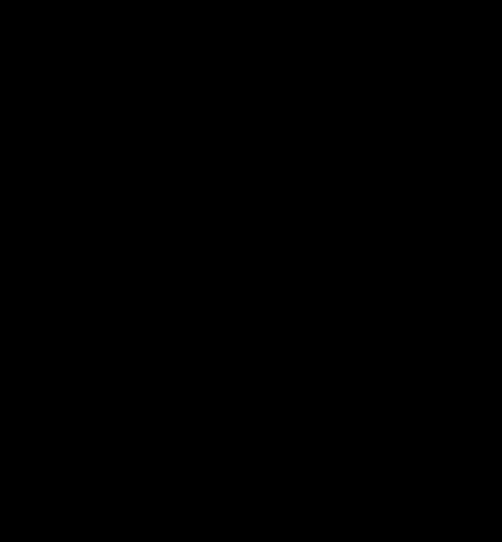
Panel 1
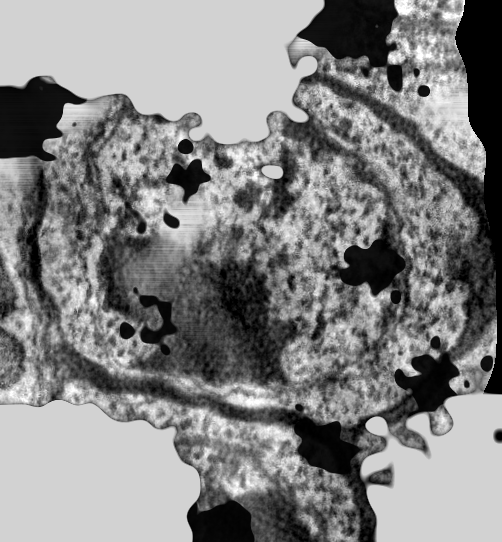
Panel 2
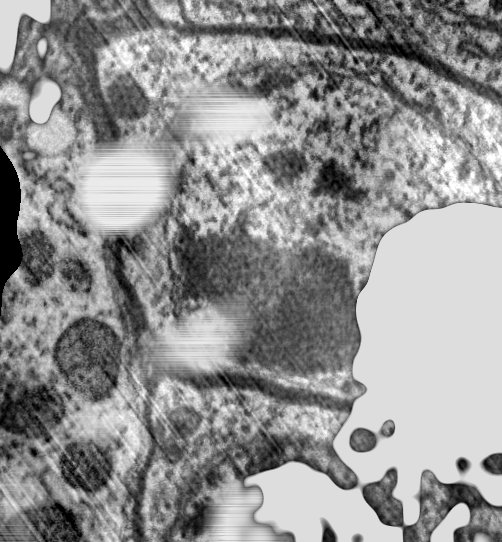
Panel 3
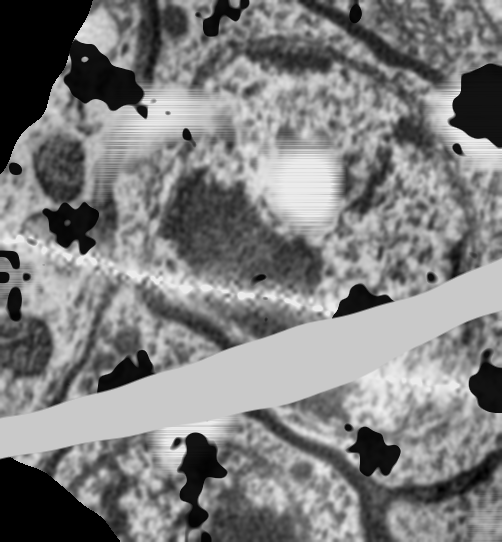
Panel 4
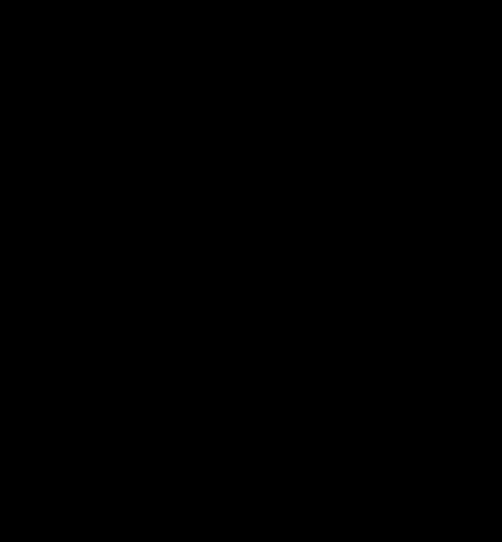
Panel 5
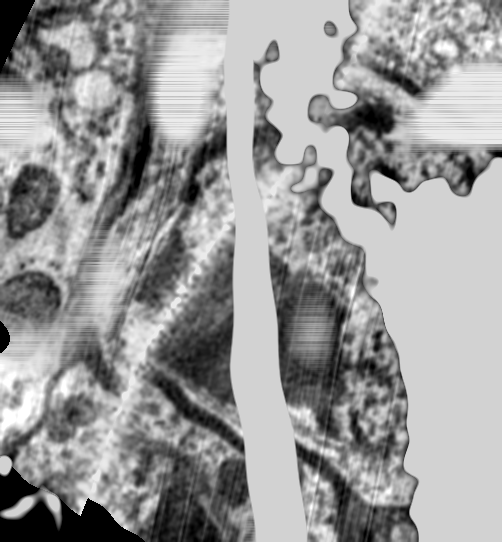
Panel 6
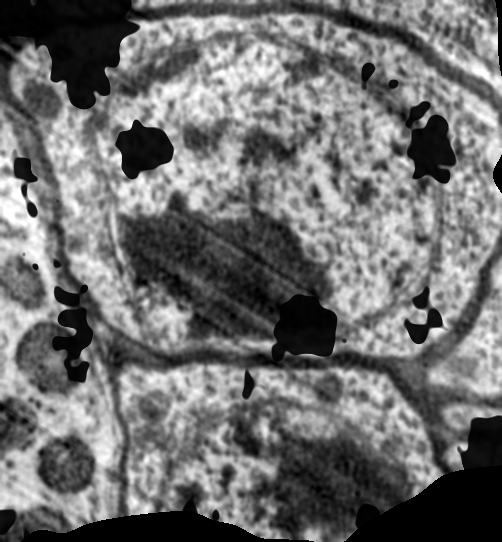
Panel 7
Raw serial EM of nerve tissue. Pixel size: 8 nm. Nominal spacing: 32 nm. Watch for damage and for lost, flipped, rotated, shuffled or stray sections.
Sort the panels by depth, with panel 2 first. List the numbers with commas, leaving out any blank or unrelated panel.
2, 4, 7, 3, 6

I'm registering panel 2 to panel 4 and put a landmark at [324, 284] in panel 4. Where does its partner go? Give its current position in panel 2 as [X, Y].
[273, 298]

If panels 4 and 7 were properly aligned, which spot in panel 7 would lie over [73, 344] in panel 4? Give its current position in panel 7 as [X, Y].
[108, 436]

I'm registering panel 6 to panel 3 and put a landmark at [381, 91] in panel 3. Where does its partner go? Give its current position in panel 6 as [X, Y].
[456, 174]

